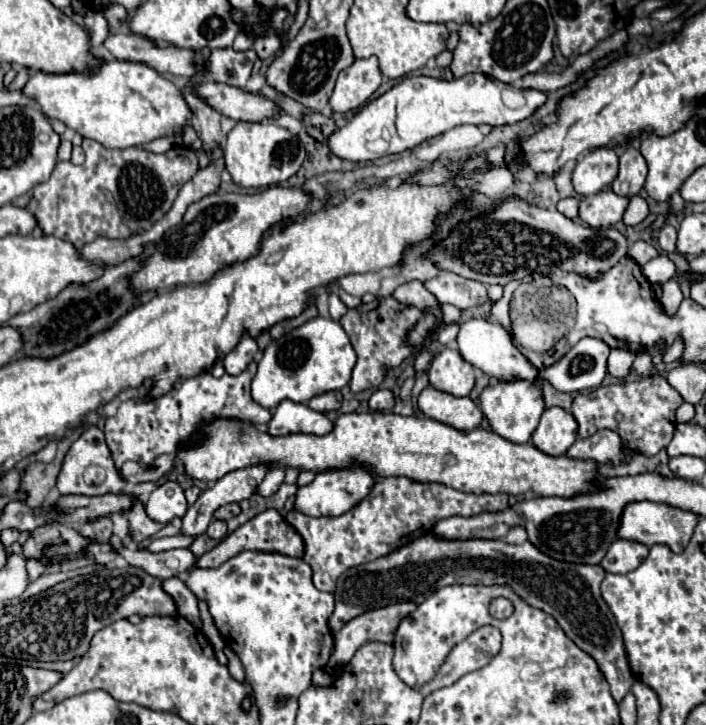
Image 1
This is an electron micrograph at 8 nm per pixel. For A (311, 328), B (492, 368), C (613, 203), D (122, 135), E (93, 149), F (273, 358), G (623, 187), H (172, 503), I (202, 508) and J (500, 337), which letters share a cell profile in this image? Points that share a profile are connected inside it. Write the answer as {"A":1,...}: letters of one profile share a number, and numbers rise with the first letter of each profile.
{"A":1,"B":2,"C":3,"D":4,"E":5,"F":1,"G":6,"H":7,"I":8,"J":2}

